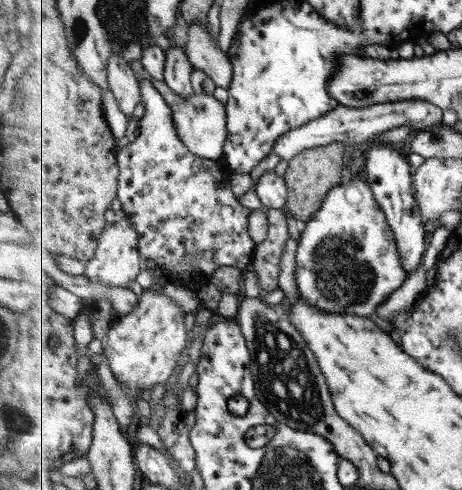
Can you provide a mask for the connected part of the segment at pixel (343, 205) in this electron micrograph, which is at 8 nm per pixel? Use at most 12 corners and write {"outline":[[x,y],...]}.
{"outline":[[363,173],[301,227],[298,294],[368,318],[410,275]]}

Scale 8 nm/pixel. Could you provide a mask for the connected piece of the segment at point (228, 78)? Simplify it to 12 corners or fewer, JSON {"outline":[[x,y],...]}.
{"outline":[[207,21],[189,24],[187,53],[194,68],[205,71],[228,91],[234,66]]}

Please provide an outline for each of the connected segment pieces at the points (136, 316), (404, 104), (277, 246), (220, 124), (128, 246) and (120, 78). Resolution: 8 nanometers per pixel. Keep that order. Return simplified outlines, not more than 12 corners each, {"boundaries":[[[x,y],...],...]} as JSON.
{"boundaries":[[[163,286],[104,342],[118,382],[153,390],[192,335]],[[425,99],[339,105],[275,143],[287,161],[331,143],[364,146],[381,132],[443,122]],[[268,209],[268,237],[250,264],[263,293],[280,288],[290,239],[283,210]],[[153,84],[174,110],[187,148],[224,156],[228,114],[213,96],[180,96]],[[130,216],[115,218],[85,275],[127,289],[141,274],[139,235]],[[122,54],[110,59],[110,91],[131,118],[142,103],[139,80]]]}

